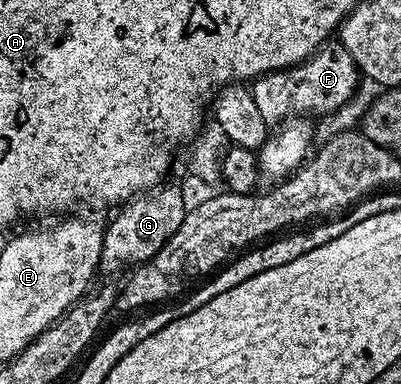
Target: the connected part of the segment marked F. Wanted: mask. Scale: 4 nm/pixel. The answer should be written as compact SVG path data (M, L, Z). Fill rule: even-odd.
M329 42L292 68L270 72L267 76L257 76L251 81L250 87L262 118L266 118L269 126L275 126L293 114L325 114L338 111L356 92L357 83L358 69L346 46L339 42Z

